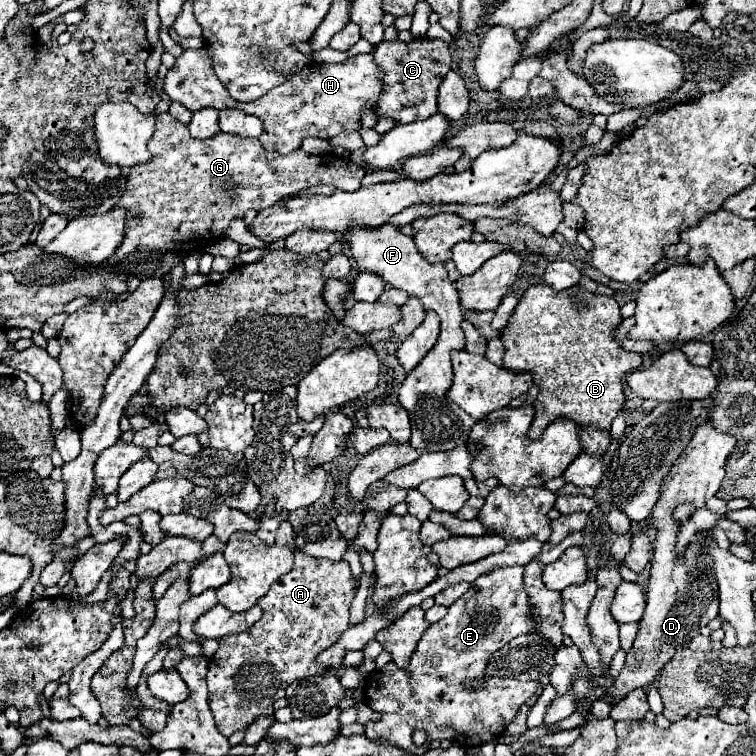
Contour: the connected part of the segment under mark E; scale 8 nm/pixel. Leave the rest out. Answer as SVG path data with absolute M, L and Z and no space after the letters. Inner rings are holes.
M523 566L493 568L491 572L479 576L479 580L475 580L475 584L471 584L469 590L455 604L449 606L447 616L425 630L423 640L417 644L407 668L397 668L393 662L389 662L381 670L375 670L365 678L363 696L367 700L367 706L379 714L377 720L365 724L365 736L375 742L395 744L405 752L413 754L427 752L431 740L447 738L457 742L459 746L481 746L499 738L507 730L509 722L515 718L519 708L525 704L525 700L537 692L539 682L521 682L515 678L487 676L489 656L503 648L503 644L507 644L511 638L517 638L519 634L537 632L539 628L541 618L529 612L529 600L523 584ZM473 678L485 678L485 686L479 692L463 690L463 682ZM413 730L427 732L427 742L423 746L413 744Z

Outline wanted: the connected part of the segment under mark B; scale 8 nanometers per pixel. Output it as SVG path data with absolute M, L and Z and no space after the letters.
M535 284L523 292L509 324L501 332L501 340L505 344L503 366L513 372L531 372L533 384L539 388L537 400L533 404L535 418L527 432L531 440L537 440L541 432L559 416L575 420L579 426L589 426L589 424L597 428L611 426L611 420L617 416L617 412L623 408L625 402L623 380L629 372L641 366L641 356L623 350L613 338L613 330L619 326L619 322L621 322L621 314L615 298L597 296L579 286L573 286L571 290L555 292L547 284Z

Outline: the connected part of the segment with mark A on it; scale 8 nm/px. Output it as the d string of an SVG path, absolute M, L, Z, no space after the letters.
M295 550L295 566L287 574L283 574L271 590L259 598L259 606L263 608L263 618L255 622L245 634L231 634L219 640L219 648L209 658L209 672L207 672L207 686L209 686L209 706L217 724L217 730L223 736L231 736L237 730L247 728L257 716L271 714L274 700L285 696L285 690L293 680L329 672L331 668L321 666L317 662L319 652L329 648L349 626L349 608L357 594L355 578L351 568L345 560L331 562L323 558L311 558L299 550Z

